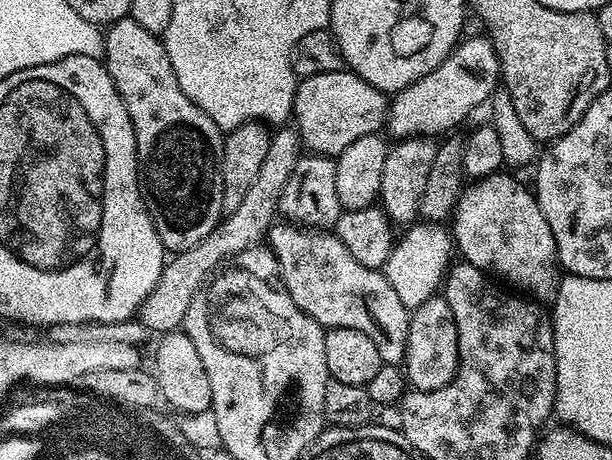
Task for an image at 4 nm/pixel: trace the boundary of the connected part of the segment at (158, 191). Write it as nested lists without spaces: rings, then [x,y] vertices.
[[[129,17],[109,24],[104,31],[106,71],[116,85],[116,93],[132,117],[132,129],[136,133],[138,150],[138,178],[142,188],[142,200],[150,214],[152,225],[167,252],[177,253],[192,249],[217,223],[224,218],[224,185],[222,184],[222,145],[224,132],[180,89],[172,61],[168,61],[165,42],[159,36],[148,33]]]

